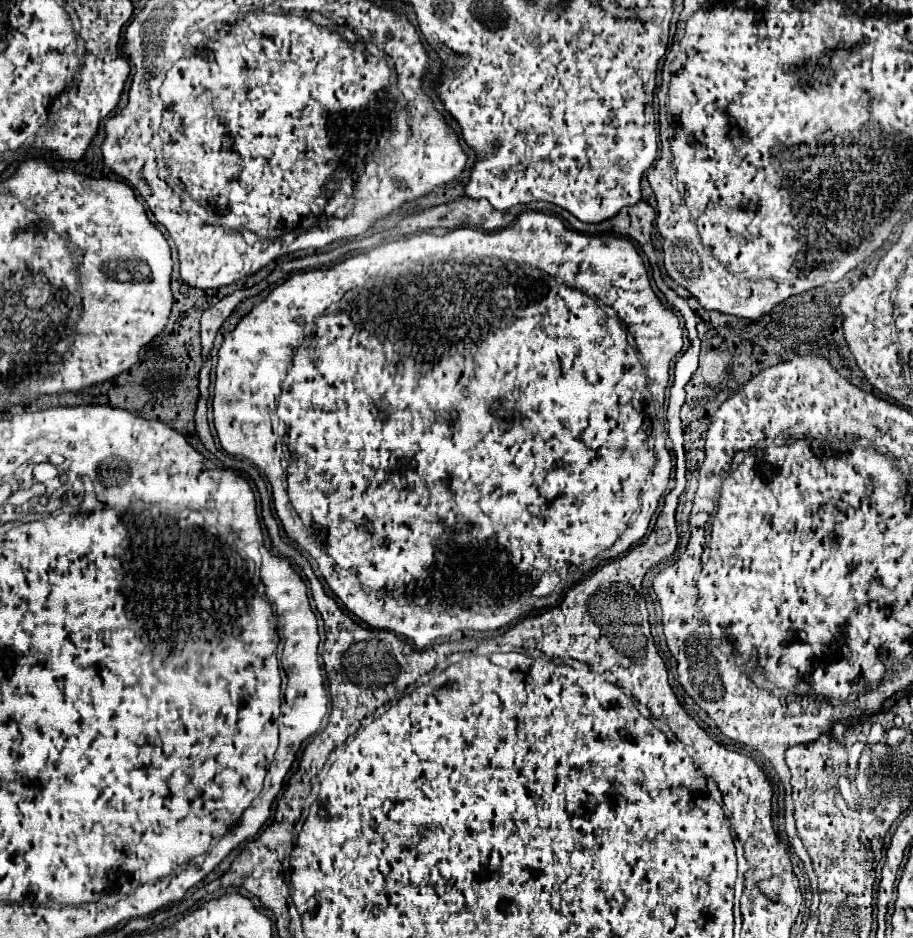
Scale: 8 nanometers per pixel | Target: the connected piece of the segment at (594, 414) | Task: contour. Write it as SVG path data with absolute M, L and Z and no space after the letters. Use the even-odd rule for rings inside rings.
M527 210L527 211L525 211L525 212L524 212L524 214L520 214L520 216L518 216L518 220L516 220L516 222L512 222L512 224L510 224L510 226L508 226L508 228L502 228L502 230L496 230L496 232L488 232L488 231L481 231L481 230L476 230L476 229L472 229L472 228L467 228L467 227L460 227L460 228L456 228L456 230L452 230L452 232L446 232L446 234L444 234L444 236L434 236L434 234L433 234L433 229L434 229L434 228L428 228L428 230L422 230L422 232L416 232L416 234L410 234L410 236L402 236L402 240L392 240L392 242L384 242L384 244L380 244L380 246L376 246L376 248L372 248L372 250L368 250L368 252L362 252L362 254L356 254L356 256L350 256L350 258L346 258L346 260L344 260L344 262L340 262L340 264L334 264L334 266L330 266L330 268L318 268L318 270L308 270L308 272L298 272L298 274L294 274L294 276L290 276L290 278L288 278L288 280L286 280L286 282L282 282L282 284L280 284L280 286L276 286L276 288L274 288L274 290L272 290L272 292L270 292L270 294L268 294L268 296L266 296L266 300L264 300L264 302L260 302L260 304L258 304L258 306L254 306L254 308L252 308L252 312L250 312L250 314L246 314L246 316L244 316L244 318L242 318L242 320L240 320L240 322L238 322L238 326L236 326L236 328L234 328L234 332L230 332L230 334L228 334L228 336L226 336L226 338L224 338L224 342L222 342L222 346L220 346L220 350L218 350L218 366L216 366L216 394L214 394L214 402L212 402L212 406L214 406L214 424L216 424L216 430L218 430L218 438L220 438L220 446L222 446L222 448L224 448L224 450L226 450L226 452L228 452L228 454L232 454L232 456L238 456L238 458L248 458L248 460L250 460L250 462L254 462L254 464L256 464L256 466L258 466L258 468L260 468L260 470L262 470L262 472L264 472L264 474L266 474L266 478L268 478L268 482L270 482L270 484L272 484L272 498L276 498L276 496L278 496L278 494L280 494L280 496L278 496L278 500L274 500L274 506L276 506L276 514L278 514L278 518L280 518L280 522L282 522L282 526L284 526L284 532L286 532L286 536L288 536L288 538L290 538L290 540L292 540L292 542L294 542L294 544L296 544L296 546L298 546L298 548L302 548L302 550L304 550L304 552L306 552L306 554L308 554L308 556L312 556L312 558L314 558L314 560L316 560L316 562L318 562L318 570L320 570L320 572L322 572L322 576L324 576L324 580L325 580L325 581L326 581L326 583L327 583L327 584L328 584L328 586L329 586L329 587L330 587L330 589L331 589L331 590L332 590L332 591L333 591L333 592L336 592L336 596L338 596L338 598L339 598L339 599L340 599L340 600L341 600L341 601L342 601L342 602L343 602L343 604L344 604L344 606L346 606L346 608L347 608L347 609L348 609L348 610L350 610L350 612L352 612L352 614L354 614L354 616L358 616L358 618L360 618L360 620L362 620L362 622L366 622L366 624L367 624L367 625L369 625L369 626L370 626L370 627L371 627L371 628L374 628L374 629L376 629L376 630L390 630L390 632L394 632L394 634L398 634L398 636L404 636L404 638L410 638L410 640L414 640L414 644L416 644L416 646L418 646L418 648L424 648L424 646L428 646L428 644L430 644L430 642L432 642L432 640L436 640L436 638L444 638L444 636L450 636L450 634L452 634L452 632L456 632L456 630L464 630L464 628L466 628L466 630L496 630L496 628L502 628L502 626L506 626L506 624L510 624L510 622L512 622L512 620L516 620L516 618L522 618L522 616L524 616L524 614L530 614L530 612L532 612L532 610L538 610L538 608L544 608L544 606L552 606L552 604L554 604L554 602L548 602L548 600L540 600L540 598L542 598L542 596L548 596L548 594L550 594L550 592L554 592L554 591L556 591L556 590L558 590L558 589L559 589L559 587L561 587L561 584L562 584L562 583L563 583L563 592L566 592L566 591L567 591L567 590L569 590L569 589L570 589L570 588L572 588L572 587L574 587L574 586L575 586L575 585L574 585L574 584L578 584L578 583L579 583L579 582L581 582L581 581L579 581L579 580L582 580L582 579L585 579L585 578L587 578L587 577L588 577L588 576L590 576L590 575L587 575L587 574L588 574L588 573L589 573L589 572L591 572L591 571L593 571L593 570L595 570L595 569L596 569L596 568L597 568L597 567L598 567L598 565L599 565L599 564L602 564L602 563L605 563L605 562L609 562L609 560L612 560L612 559L615 559L615 558L618 558L618 557L620 557L620 556L622 556L622 555L623 555L623 554L625 554L625 553L626 553L626 552L627 552L627 551L628 551L628 548L630 548L630 546L634 546L634 544L638 544L638 542L640 542L640 538L642 538L642 536L644 536L644 534L646 534L646 530L648 530L648 525L649 525L649 522L650 522L650 518L652 518L652 514L654 514L654 510L656 510L656 506L658 506L658 500L660 500L660 498L662 498L662 497L663 497L663 496L664 496L664 495L665 495L665 494L666 494L666 492L668 492L668 478L670 478L670 474L671 474L671 470L672 470L672 458L671 458L671 457L670 457L670 458L662 458L662 459L659 459L659 458L658 458L658 452L660 452L660 448L666 448L666 428L664 428L664 427L665 427L665 423L666 423L666 418L664 418L664 402L665 402L665 393L666 393L666 389L667 389L667 387L668 387L668 383L669 383L669 378L670 378L670 362L672 362L672 358L674 358L674 356L676 356L676 354L678 354L678 352L680 352L680 348L682 348L682 347L683 347L683 338L682 338L682 337L683 337L683 331L682 331L682 328L681 328L681 325L680 325L680 322L679 322L679 319L678 319L678 318L677 318L677 316L676 316L676 315L675 315L675 314L674 314L674 310L672 310L672 308L670 308L670 306L664 306L664 304L662 304L662 300L660 300L660 298L656 298L656 294L654 294L654 290L652 290L652 286L650 286L650 280L648 280L648 272L646 272L646 268L644 268L644 262L642 262L642 258L640 258L640 254L638 254L638 252L636 252L636 248L634 248L634 244L632 244L632 242L630 242L630 240L628 240L628 238L620 238L620 236L612 236L612 234L608 234L608 236L592 236L592 234L584 234L584 232L576 232L576 230L572 230L572 228L566 228L566 224L565 224L565 223L564 223L564 221L563 221L563 220L562 220L562 219L561 219L561 218L559 218L559 217L558 217L558 216L554 216L554 215L553 215L553 214L549 214L549 213L545 213L545 212L542 212L542 211L534 211L534 210ZM614 310L616 310L616 312L618 312L618 318L616 318L616 316L614 316L614 314L612 314L612 312L614 312ZM386 312L396 312L396 334L398 334L398 336L394 336L394 328L390 328L390 324L378 324L378 320L382 320L382 316L386 316ZM304 322L314 322L314 324L310 324L310 332L308 332L308 334L306 334L306 338L304 338L304 330L302 330L302 324L304 324ZM294 372L316 372L316 406L304 406L304 422L290 422L290 424L286 424L286 422L284 422L284 428L286 428L286 432L284 432L284 444L286 444L286 450L288 450L288 466L286 466L286 486L284 486L284 482L282 482L282 476L284 476L284 472L282 472L282 454L283 454L283 449L282 449L282 442L280 442L280 436L279 436L279 435L278 435L278 433L277 433L277 428L278 428L278 425L279 425L279 418L278 418L278 416L277 416L277 412L276 412L276 409L277 409L277 403L276 403L276 402L277 402L277 399L278 399L278 397L279 397L279 396L280 396L280 394L281 394L281 392L286 392L286 396L282 396L282 400L290 400L290 396L310 396L310 384L314 384L314 376L294 376ZM338 568L340 568L340 570L344 570L344 572L346 572L346 574L348 574L348 576L350 576L350 578L354 578L354 584L352 584L352 580L340 580L340 579L339 579L339 578L340 578L340 574L338 574Z

